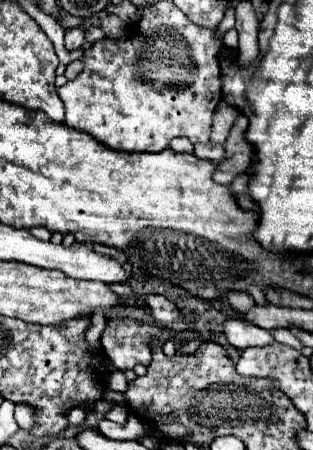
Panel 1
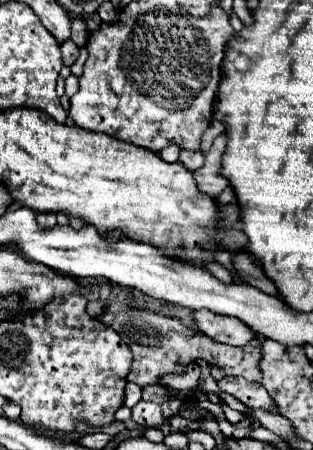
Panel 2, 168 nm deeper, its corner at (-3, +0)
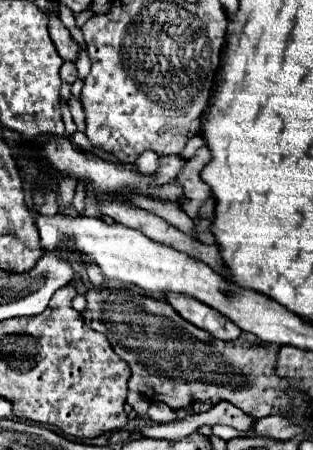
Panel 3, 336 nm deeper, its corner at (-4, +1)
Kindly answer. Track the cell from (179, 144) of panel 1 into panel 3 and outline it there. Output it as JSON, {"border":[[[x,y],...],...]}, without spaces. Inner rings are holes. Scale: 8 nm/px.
{"border":[[[145,152],[145,154],[141,154],[141,156],[135,160],[135,170],[137,170],[139,174],[143,174],[143,176],[151,176],[151,174],[155,174],[155,170],[157,170],[157,162],[159,162],[159,156],[157,156],[157,154]]]}

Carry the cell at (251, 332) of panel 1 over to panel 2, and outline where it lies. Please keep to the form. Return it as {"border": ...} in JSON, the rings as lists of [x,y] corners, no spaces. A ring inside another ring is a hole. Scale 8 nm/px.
{"border":[[[196,311],[194,317],[198,321],[198,329],[218,343],[244,347],[252,339],[256,339],[256,335],[248,329],[248,325],[244,325],[234,317],[222,317],[212,311]]]}

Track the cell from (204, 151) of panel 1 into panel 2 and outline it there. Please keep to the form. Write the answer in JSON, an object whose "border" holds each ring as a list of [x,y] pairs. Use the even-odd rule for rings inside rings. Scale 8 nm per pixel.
{"border":[[[182,151],[178,161],[184,163],[184,167],[196,171],[196,169],[200,169],[202,163],[204,163],[204,153],[202,153],[202,151]]]}

